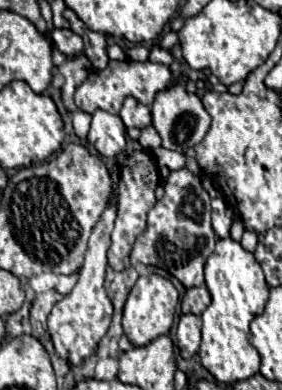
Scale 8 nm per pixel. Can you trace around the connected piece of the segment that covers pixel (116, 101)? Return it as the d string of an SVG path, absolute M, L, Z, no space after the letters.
M131 59L109 61L109 65L103 71L91 71L89 77L85 79L85 83L81 83L75 89L75 105L85 113L93 113L95 109L119 113L125 95L133 95L143 105L151 105L155 93L169 85L171 85L171 71L167 65L159 65L159 63L151 63L151 61L139 63L139 61L131 61Z

